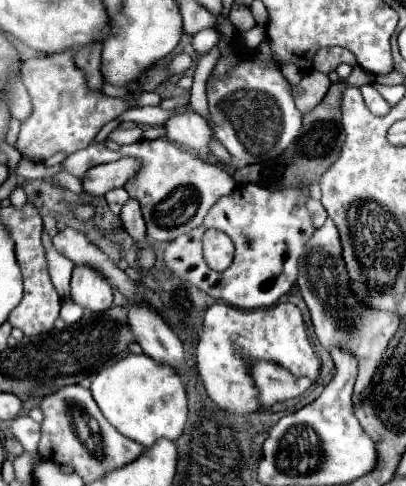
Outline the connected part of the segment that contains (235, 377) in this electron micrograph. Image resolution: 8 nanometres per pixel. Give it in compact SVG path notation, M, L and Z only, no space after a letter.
M224 302L212 304L204 316L204 330L198 342L198 356L194 360L206 394L222 410L242 416L260 410L258 392L248 374L250 360L276 362L290 370L296 378L308 376L316 380L320 372L320 360L308 340L302 314L290 302L280 302L276 306L256 310L240 310Z

